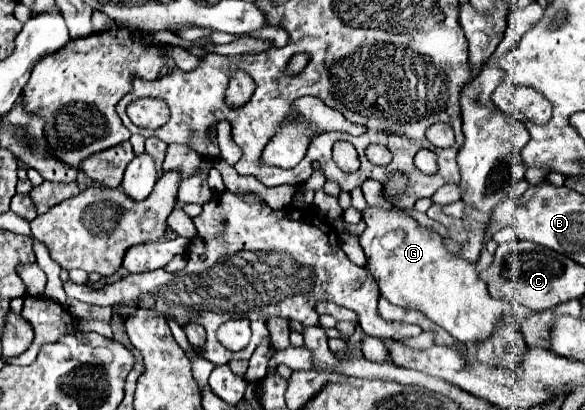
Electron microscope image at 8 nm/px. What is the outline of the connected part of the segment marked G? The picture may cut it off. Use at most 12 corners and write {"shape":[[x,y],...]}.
{"shape":[[396,201],[362,213],[360,245],[382,297],[460,343],[494,333],[508,305]]}

